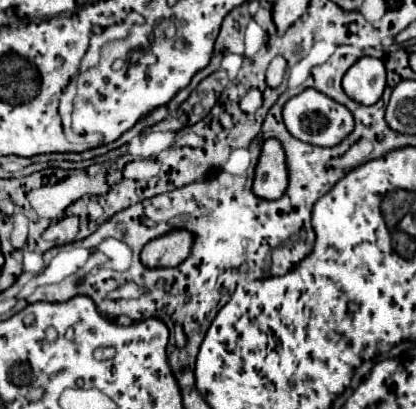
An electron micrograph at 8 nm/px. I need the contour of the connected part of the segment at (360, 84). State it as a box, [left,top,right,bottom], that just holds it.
[343,57,385,105]

